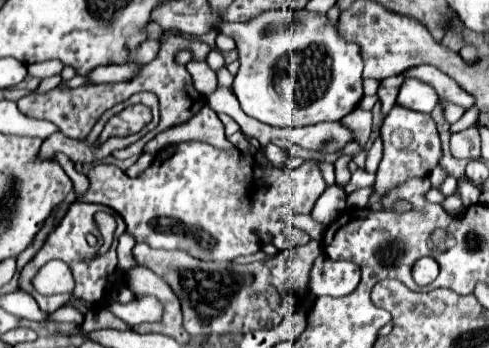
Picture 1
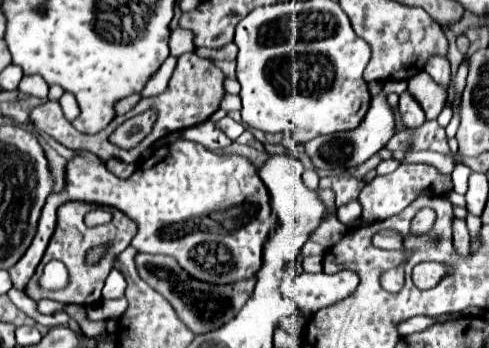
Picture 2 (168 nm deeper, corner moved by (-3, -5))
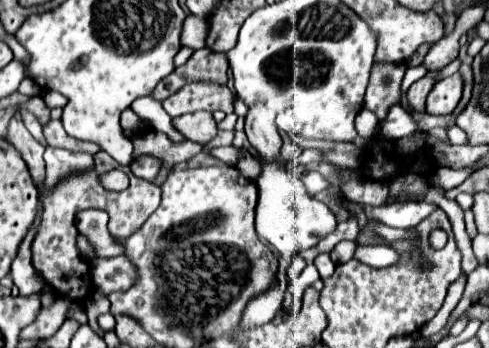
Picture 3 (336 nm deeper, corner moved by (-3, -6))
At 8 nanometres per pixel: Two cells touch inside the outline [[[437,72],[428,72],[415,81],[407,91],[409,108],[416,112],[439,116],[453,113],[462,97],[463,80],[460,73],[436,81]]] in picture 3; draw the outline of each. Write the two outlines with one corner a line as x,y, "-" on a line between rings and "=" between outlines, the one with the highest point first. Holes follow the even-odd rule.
428,72
425,77
415,81
407,91
409,108
416,112
425,112
425,104
429,91
435,85
437,72
=
460,73
436,81
429,91
425,113
439,116
453,113
462,97
463,80

